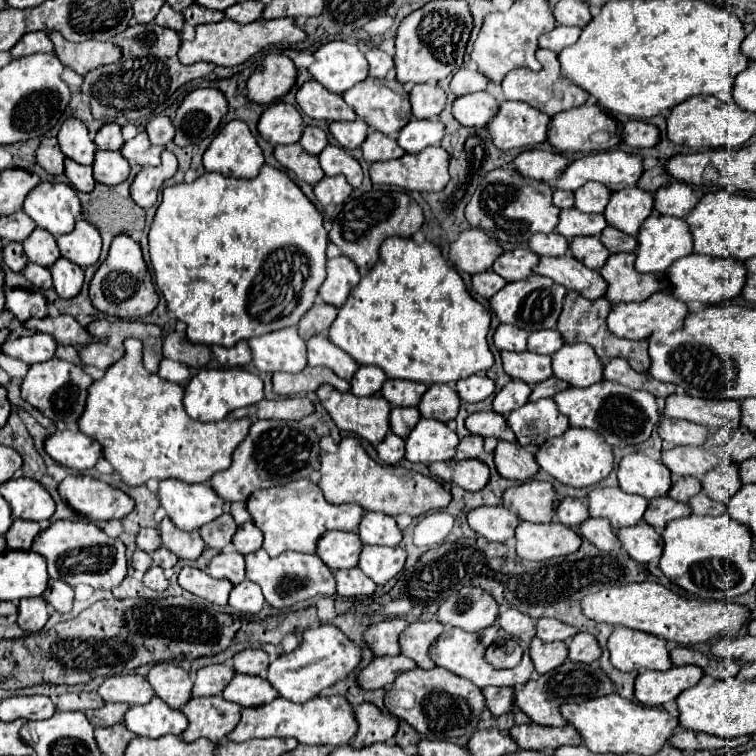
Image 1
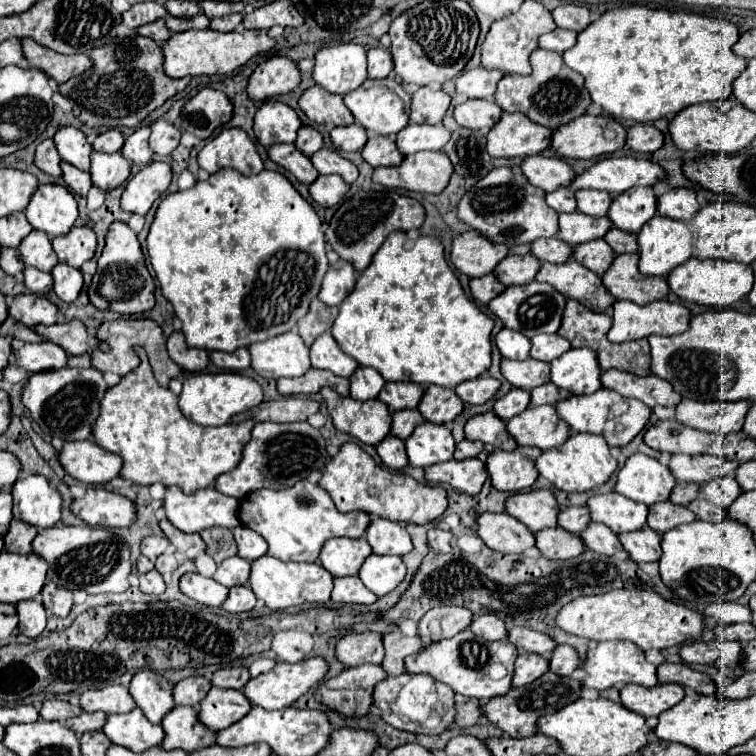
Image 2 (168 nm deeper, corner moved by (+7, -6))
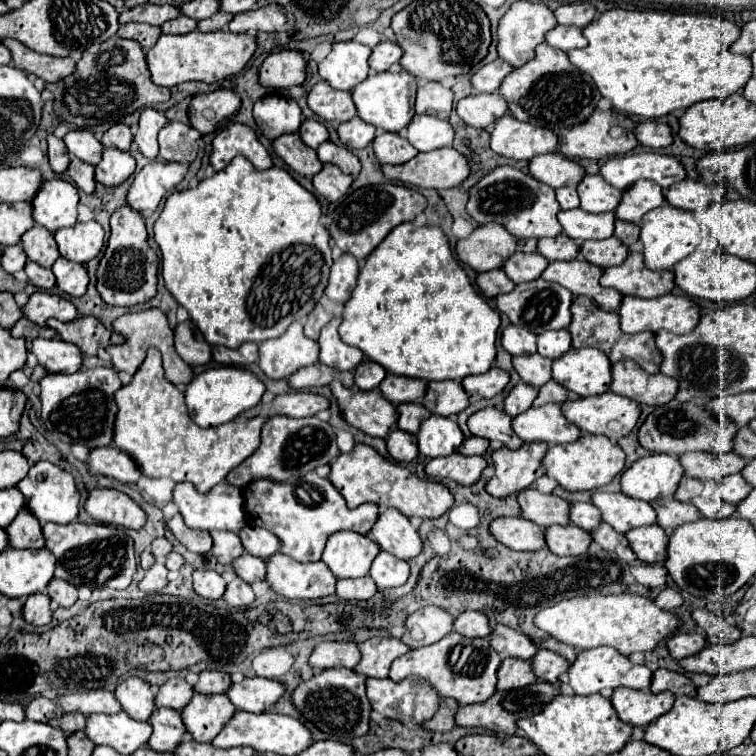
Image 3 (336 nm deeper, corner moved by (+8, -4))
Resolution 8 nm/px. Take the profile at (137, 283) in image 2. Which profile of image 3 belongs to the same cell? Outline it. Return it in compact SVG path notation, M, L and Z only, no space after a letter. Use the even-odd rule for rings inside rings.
M120 207L110 217L112 235L108 247L98 265L96 289L104 303L118 307L134 307L150 301L156 295L158 285L158 257L148 245L148 233L144 227L144 217L130 207Z

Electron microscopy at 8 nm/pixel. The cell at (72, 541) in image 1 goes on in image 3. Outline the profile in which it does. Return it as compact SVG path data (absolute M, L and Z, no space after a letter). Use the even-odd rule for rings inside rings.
M46 523L42 527L46 549L56 557L56 571L54 577L68 581L74 587L86 585L90 589L126 589L132 581L132 573L136 571L134 561L134 545L124 529L114 525L86 525L86 523L68 523L56 525Z

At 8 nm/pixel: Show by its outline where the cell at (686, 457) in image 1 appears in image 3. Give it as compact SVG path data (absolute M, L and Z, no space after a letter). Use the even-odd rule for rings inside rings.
M686 453L680 455L680 463L684 467L684 473L694 479L720 479L732 473L740 473L746 461L736 453L716 455L716 453Z

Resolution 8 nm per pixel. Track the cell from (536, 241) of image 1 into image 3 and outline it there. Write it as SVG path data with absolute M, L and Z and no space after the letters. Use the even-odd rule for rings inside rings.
M560 233L558 237L538 239L538 253L542 253L548 261L570 261L578 257L578 245Z

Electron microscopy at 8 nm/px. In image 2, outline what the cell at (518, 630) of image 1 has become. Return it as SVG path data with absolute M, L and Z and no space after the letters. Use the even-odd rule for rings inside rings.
M491 613L491 615L475 617L475 619L471 621L469 629L471 629L475 635L479 635L479 637L483 637L483 639L487 639L487 641L501 641L501 639L507 637L507 627L505 627L505 623L503 623L497 615L493 615L493 613Z

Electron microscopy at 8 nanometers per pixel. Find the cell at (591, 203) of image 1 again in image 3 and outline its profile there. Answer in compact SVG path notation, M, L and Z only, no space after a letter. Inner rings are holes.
M586 175L578 183L578 195L582 201L582 209L588 213L604 213L614 211L622 199L622 191L614 189L600 175Z

